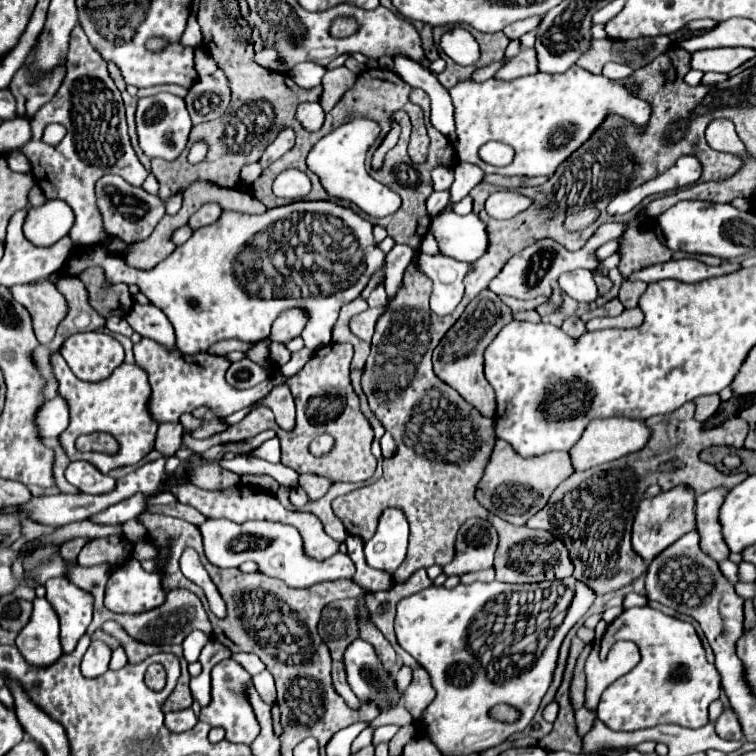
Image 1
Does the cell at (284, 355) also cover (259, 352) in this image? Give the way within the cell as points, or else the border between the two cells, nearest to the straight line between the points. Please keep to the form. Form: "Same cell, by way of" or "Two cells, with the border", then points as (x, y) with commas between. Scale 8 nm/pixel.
Two cells, with the border (271, 341), (269, 347), (269, 357), (276, 368)

